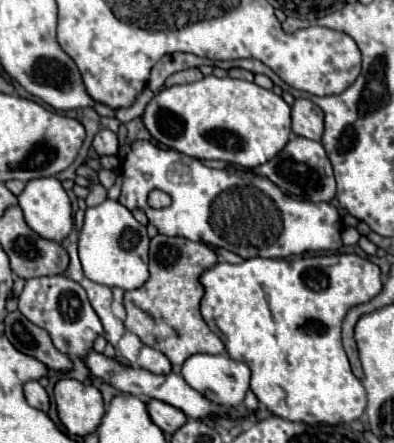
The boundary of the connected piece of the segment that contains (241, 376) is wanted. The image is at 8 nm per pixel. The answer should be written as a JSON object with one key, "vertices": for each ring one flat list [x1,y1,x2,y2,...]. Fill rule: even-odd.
{"vertices":[[193,354,191,358,185,360,183,364,183,378,185,382,201,392,207,400,213,400,213,404,225,404,225,408,235,408,239,404,243,404,245,394,249,390,249,366,245,362,237,362,231,360,227,354]]}

